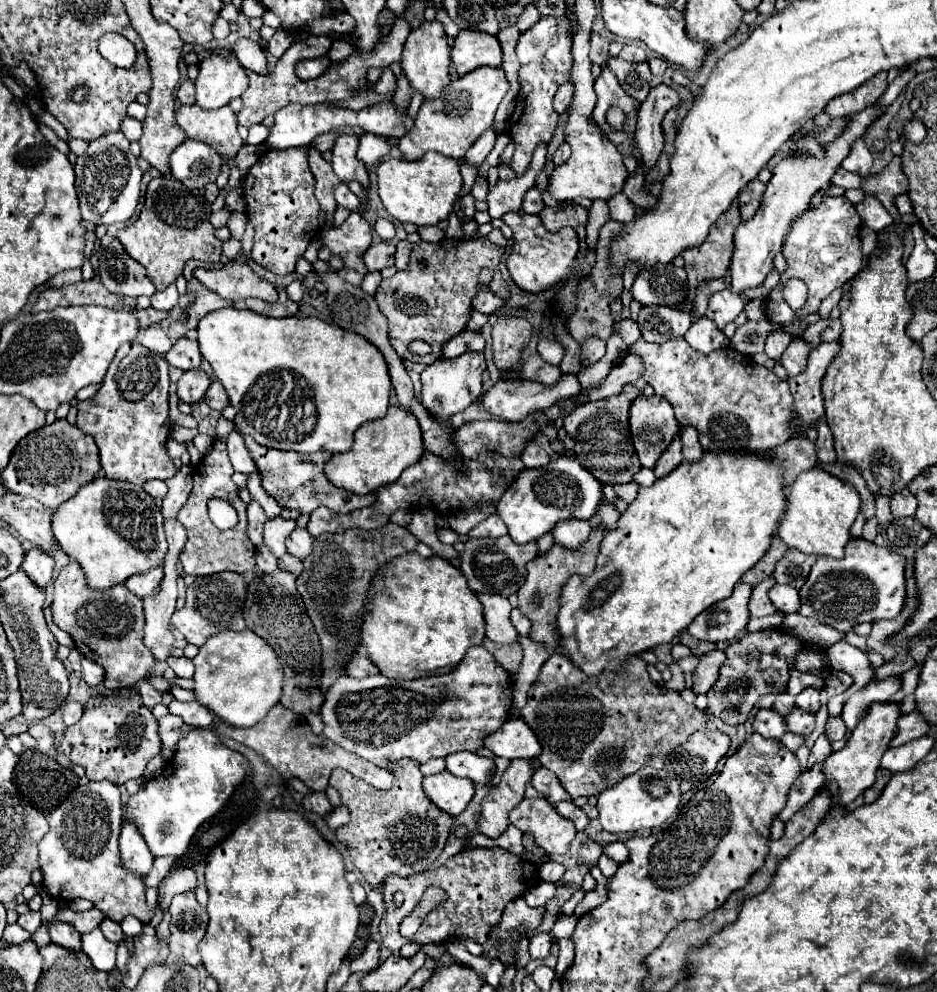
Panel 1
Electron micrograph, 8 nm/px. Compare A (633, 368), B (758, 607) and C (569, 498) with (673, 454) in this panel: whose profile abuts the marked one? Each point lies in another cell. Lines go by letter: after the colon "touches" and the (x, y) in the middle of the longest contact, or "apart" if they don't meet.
A: apart
B: apart
C: apart

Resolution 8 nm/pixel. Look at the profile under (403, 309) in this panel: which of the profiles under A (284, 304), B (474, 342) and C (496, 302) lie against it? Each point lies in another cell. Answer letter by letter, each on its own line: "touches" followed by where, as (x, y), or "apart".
A: apart
B: touches (449, 340)
C: touches (488, 286)

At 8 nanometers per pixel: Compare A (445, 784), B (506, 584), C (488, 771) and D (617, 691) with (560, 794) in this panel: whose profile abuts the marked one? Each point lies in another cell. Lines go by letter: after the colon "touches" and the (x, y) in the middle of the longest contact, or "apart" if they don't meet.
A: apart
B: apart
C: apart
D: touches (559, 781)

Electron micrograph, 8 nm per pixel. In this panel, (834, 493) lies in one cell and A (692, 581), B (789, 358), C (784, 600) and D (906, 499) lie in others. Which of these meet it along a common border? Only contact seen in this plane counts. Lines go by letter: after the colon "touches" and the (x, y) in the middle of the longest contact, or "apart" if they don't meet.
A: touches (783, 512)
B: apart
C: apart
D: apart

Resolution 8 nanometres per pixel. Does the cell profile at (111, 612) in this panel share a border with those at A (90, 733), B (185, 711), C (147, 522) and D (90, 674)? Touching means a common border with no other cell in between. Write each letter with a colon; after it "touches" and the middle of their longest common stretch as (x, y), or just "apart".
A: touches (126, 686)
B: apart
C: touches (86, 581)
D: touches (98, 664)

